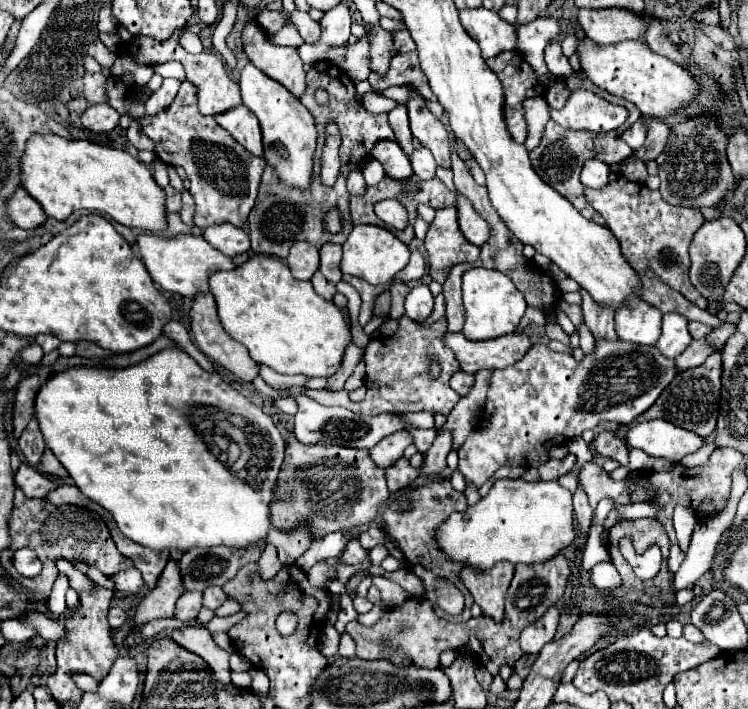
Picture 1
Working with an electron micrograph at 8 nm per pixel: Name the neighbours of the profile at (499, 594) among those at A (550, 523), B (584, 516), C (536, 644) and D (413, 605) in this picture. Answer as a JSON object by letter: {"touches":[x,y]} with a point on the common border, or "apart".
{"A":{"touches":[490,567]},"B":"apart","C":"apart","D":{"touches":[504,600]}}

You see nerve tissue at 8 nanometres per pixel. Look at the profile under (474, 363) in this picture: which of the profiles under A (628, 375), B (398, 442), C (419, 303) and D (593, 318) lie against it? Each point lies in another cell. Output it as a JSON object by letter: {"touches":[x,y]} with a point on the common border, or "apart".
{"A":{"touches":[515,362]},"B":"apart","C":"apart","D":"apart"}

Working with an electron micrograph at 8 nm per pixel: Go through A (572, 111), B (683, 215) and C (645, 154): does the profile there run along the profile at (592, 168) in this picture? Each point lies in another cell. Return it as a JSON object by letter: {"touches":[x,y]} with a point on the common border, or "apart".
{"A":"apart","B":{"touches":[602,187]},"C":"apart"}

